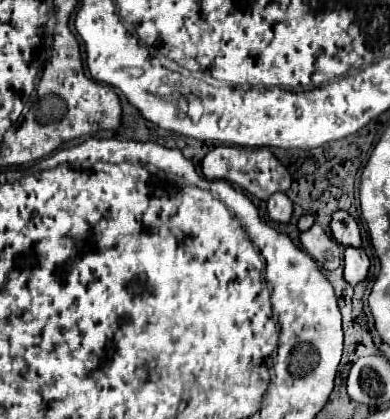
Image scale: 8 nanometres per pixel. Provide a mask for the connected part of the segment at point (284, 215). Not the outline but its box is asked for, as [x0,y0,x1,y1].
[267,193,293,223]

